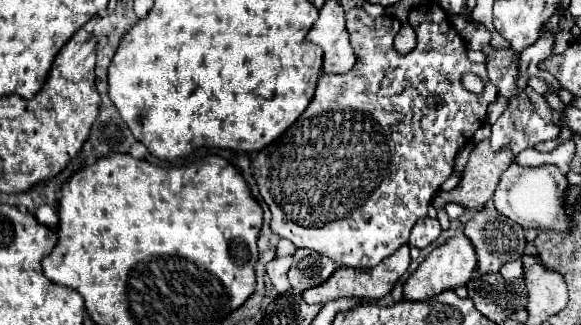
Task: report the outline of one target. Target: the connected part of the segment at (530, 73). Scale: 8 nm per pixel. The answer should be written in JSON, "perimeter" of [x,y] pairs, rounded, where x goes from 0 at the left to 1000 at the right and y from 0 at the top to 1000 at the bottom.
{"perimeter":[[[940,102],[936,114],[929,114],[919,138],[905,145],[898,163],[895,163],[895,243],[892,243],[892,268],[895,274],[905,274],[905,255],[912,237],[933,237],[943,255],[947,255],[955,274],[964,274],[964,255],[950,231],[940,228],[940,222],[926,212],[926,194],[943,182],[947,163],[950,163],[950,138],[954,138],[954,114],[950,102]]]}

